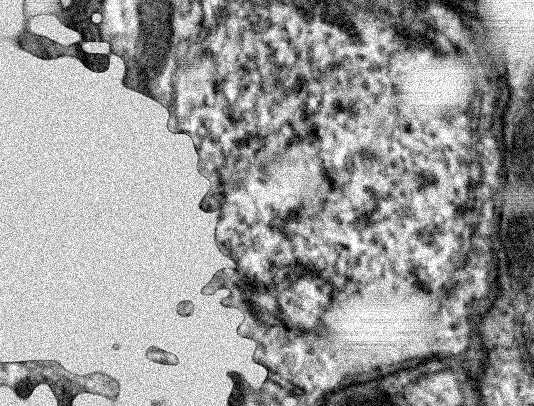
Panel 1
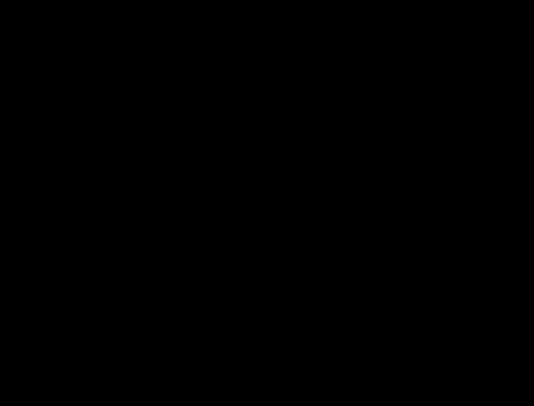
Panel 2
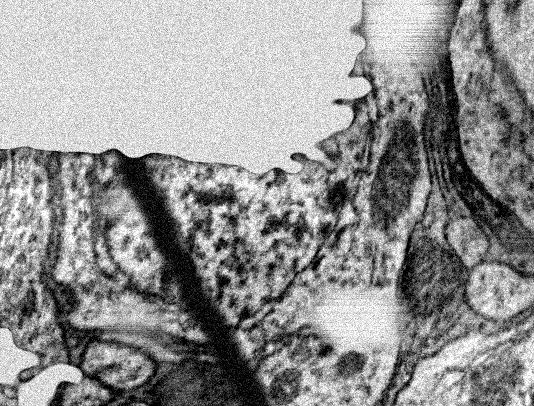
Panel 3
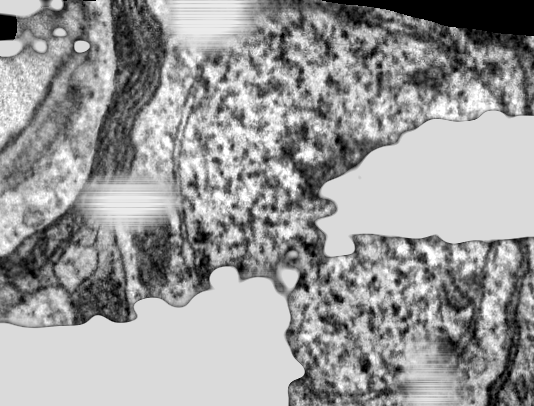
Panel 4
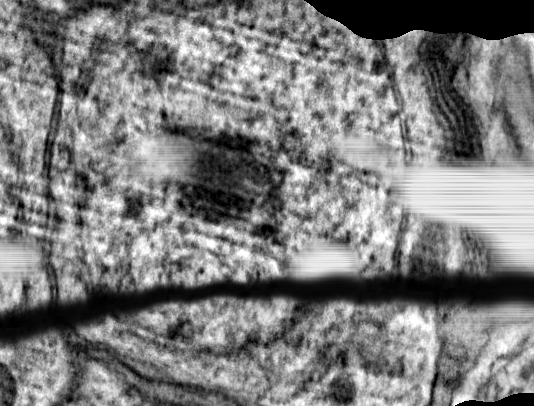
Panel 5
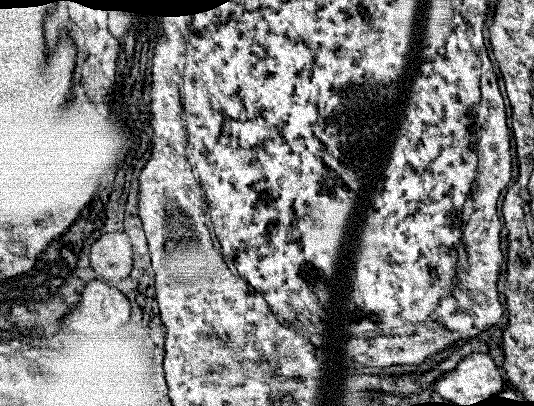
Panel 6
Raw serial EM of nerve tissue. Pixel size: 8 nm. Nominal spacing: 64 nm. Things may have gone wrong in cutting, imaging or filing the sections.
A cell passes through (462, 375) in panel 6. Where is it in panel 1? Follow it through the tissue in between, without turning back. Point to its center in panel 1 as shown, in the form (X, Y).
(430, 396)

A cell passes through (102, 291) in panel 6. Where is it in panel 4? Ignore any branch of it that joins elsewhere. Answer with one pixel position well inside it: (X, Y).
(43, 316)

